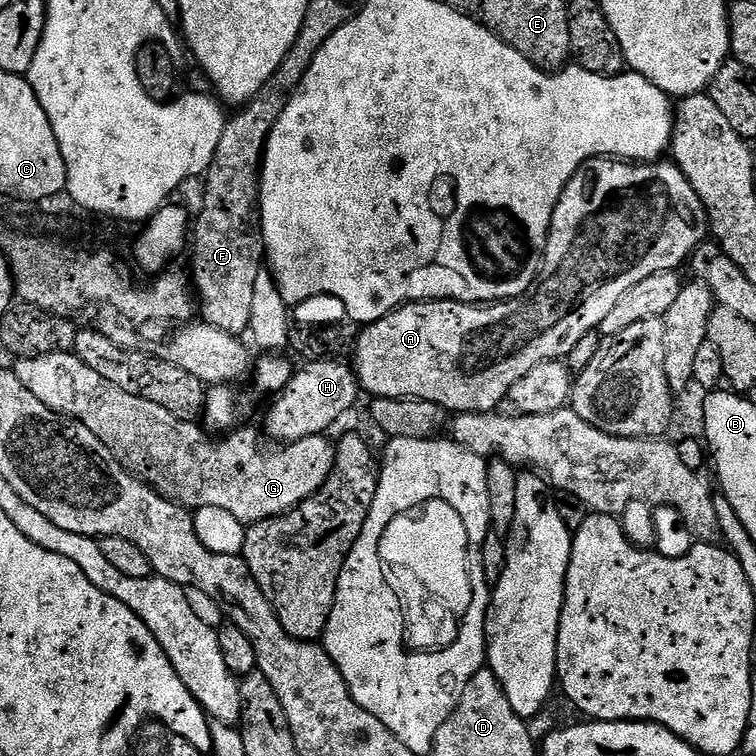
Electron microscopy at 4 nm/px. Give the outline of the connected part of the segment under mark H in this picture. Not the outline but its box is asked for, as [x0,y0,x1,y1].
[266,360,362,442]

